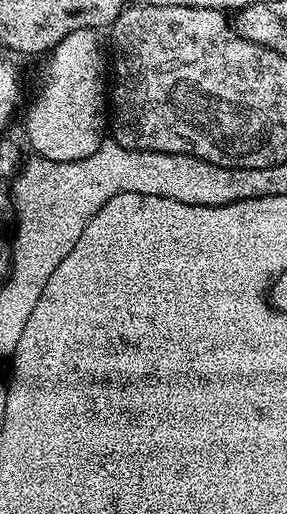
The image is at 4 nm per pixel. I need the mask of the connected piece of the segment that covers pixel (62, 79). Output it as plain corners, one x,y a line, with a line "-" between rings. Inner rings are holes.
100,30
70,32
70,36
63,38
43,59
45,62
40,70
40,87
37,88
32,103
29,106
27,103
22,110
24,134
32,145
31,153
35,157
55,162
86,160
86,156
94,156
94,152
98,152
106,140
106,71
110,62
106,57
105,39
103,42
100,36

